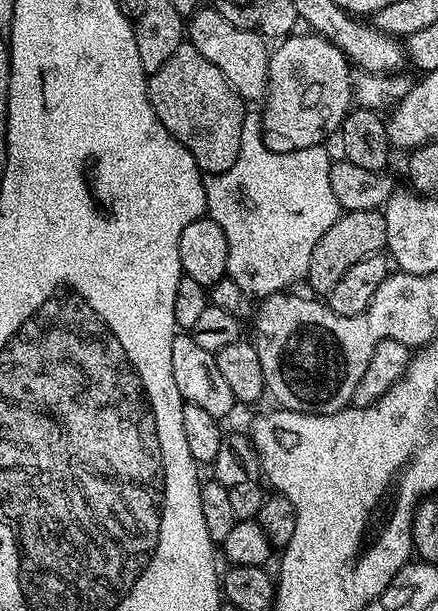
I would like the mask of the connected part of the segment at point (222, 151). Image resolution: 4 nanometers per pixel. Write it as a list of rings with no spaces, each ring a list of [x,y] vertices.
[[[182,42],[148,77],[149,101],[163,126],[186,148],[201,167],[202,173],[225,172],[239,158],[239,138],[247,111],[246,101],[223,78],[215,62],[207,62],[199,50]]]

